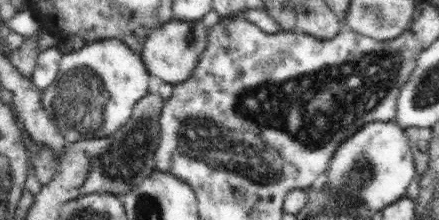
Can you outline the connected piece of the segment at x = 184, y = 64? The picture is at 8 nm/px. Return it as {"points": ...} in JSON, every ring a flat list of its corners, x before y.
{"points":[[173,18,170,22,152,30,143,43,141,58,155,83,163,81,175,85,184,82,190,78,195,66,198,66,199,58,206,52,210,28,207,28,204,22,198,22,196,30,193,21,184,21,185,26,182,23,179,18]]}

